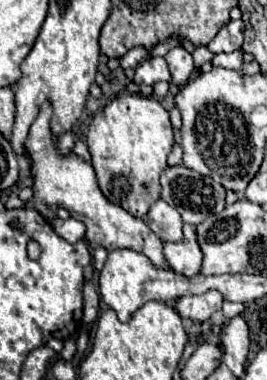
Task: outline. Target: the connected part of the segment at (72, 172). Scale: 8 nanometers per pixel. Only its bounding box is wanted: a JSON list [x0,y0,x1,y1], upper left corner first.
[26,107,170,271]

